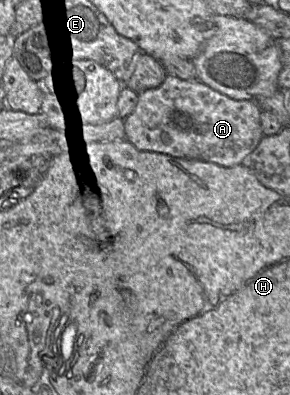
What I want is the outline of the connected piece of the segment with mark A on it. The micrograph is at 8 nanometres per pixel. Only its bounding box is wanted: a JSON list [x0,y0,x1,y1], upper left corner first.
[123,75,264,167]

